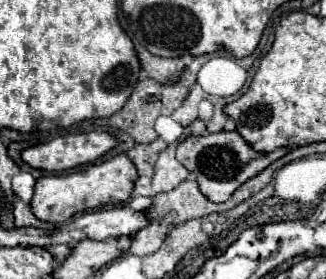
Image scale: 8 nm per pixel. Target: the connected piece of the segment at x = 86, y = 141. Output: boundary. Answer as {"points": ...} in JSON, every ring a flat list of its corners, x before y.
{"points":[[72,133,24,149,22,161,42,171,64,171,96,161,106,151,114,149,116,143,110,133]]}

